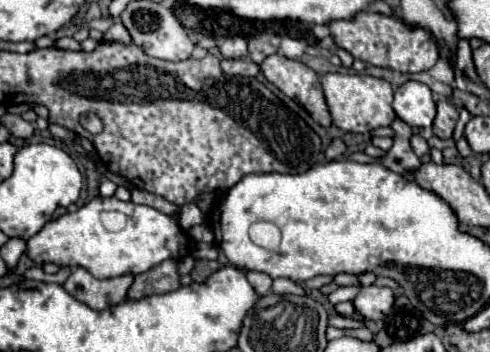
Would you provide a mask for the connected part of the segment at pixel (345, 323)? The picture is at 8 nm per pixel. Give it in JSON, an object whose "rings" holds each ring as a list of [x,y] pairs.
{"rings":[[[335,315],[335,317],[329,319],[329,325],[337,327],[337,329],[357,329],[363,323],[359,319],[349,319],[349,317],[343,317],[343,315]]]}

